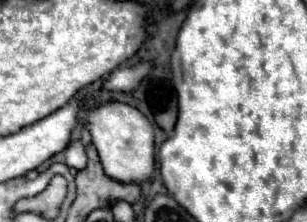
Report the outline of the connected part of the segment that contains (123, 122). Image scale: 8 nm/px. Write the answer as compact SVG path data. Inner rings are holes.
M121 102L103 104L99 108L87 110L89 132L93 146L99 152L101 166L105 174L123 184L143 184L153 178L155 172L155 146L153 146L153 128L149 120L137 110Z

